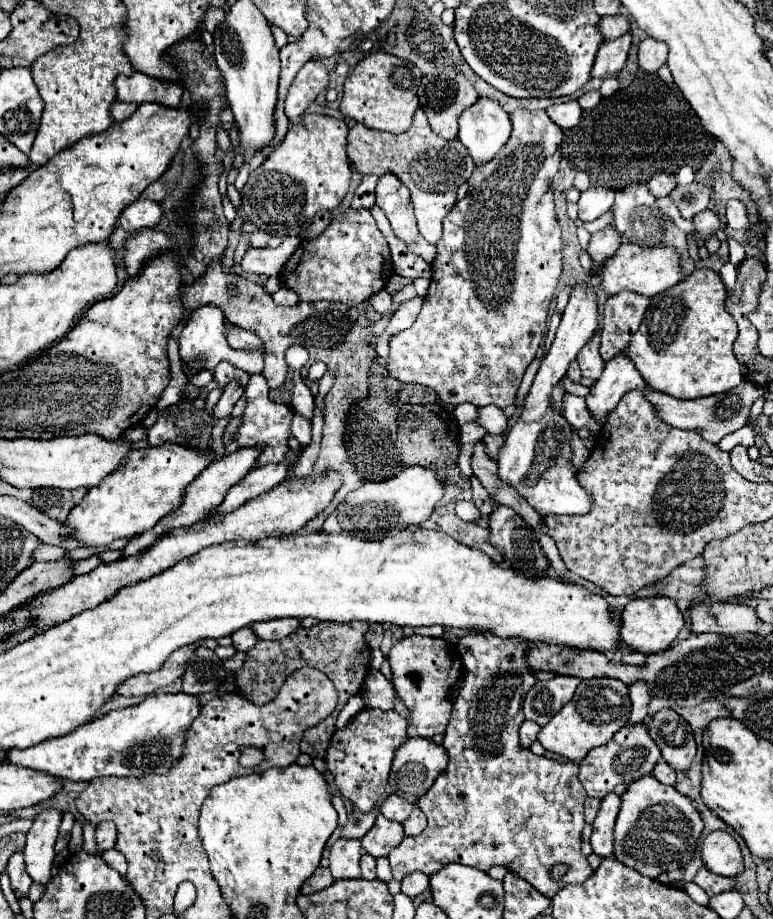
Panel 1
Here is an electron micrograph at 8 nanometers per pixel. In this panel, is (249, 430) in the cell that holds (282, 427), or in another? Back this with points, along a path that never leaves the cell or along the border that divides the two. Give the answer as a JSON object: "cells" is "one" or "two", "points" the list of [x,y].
{"cells":"one","points":[[254,432]]}

